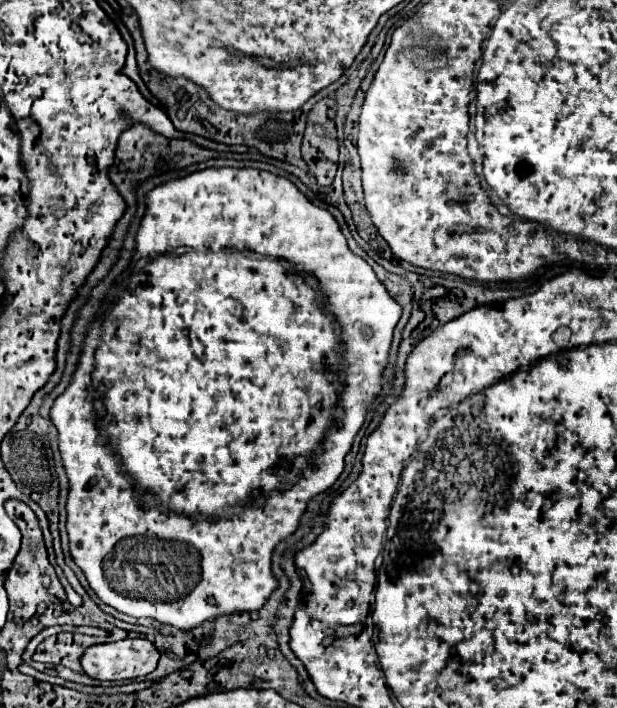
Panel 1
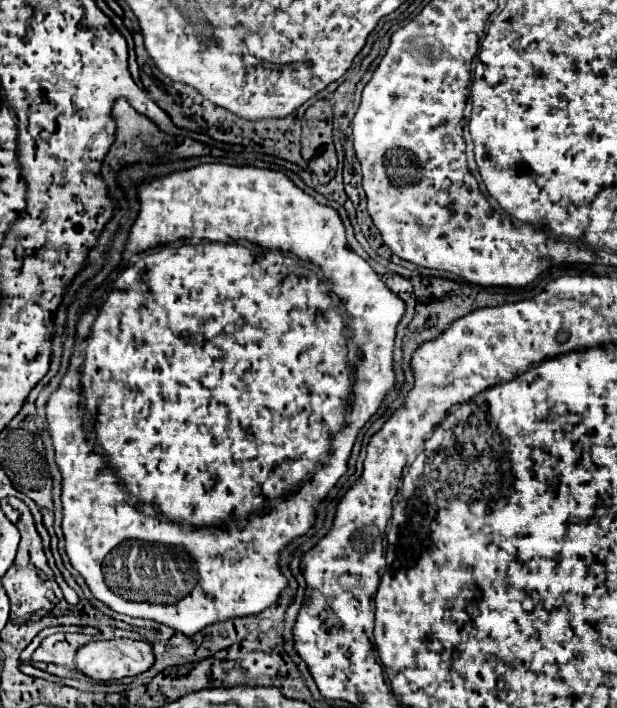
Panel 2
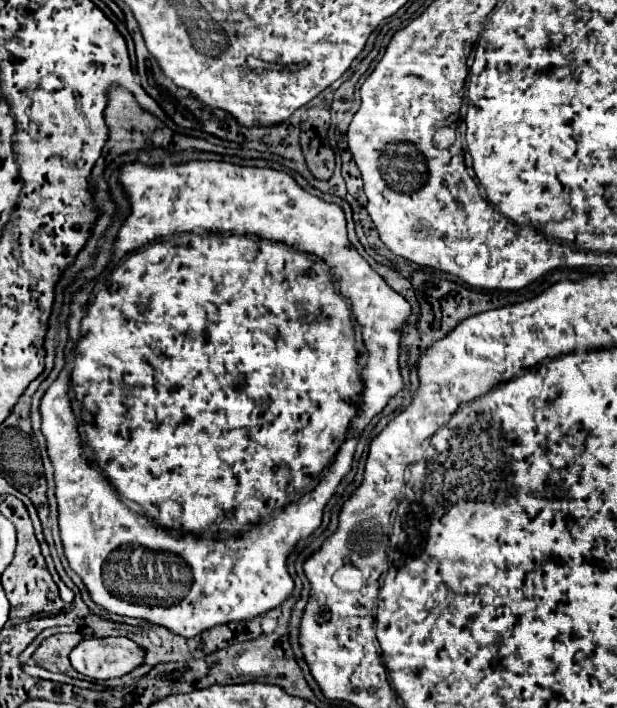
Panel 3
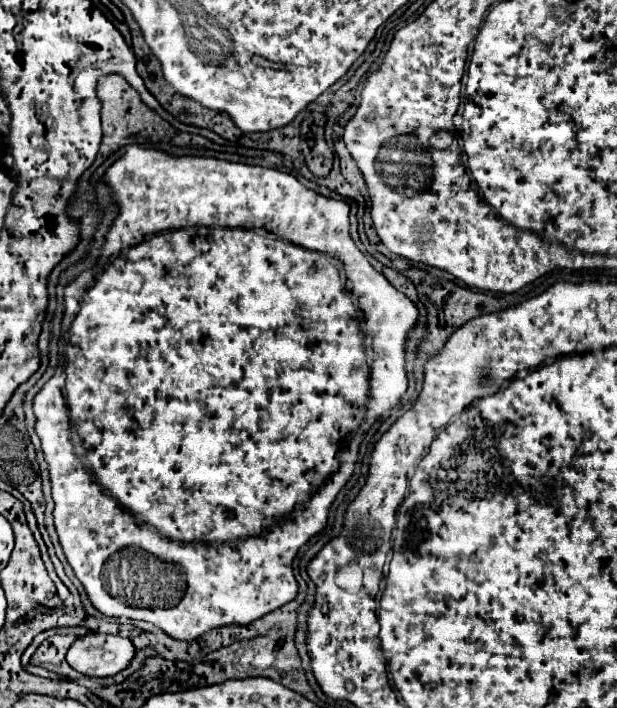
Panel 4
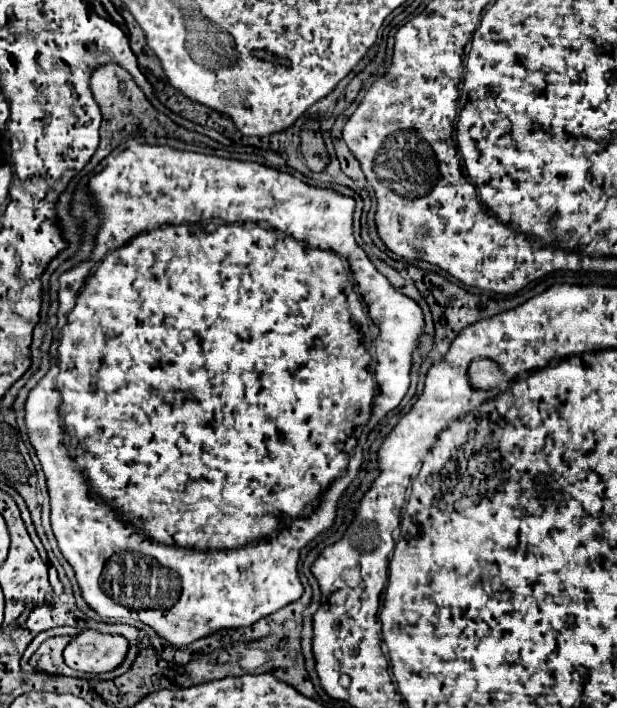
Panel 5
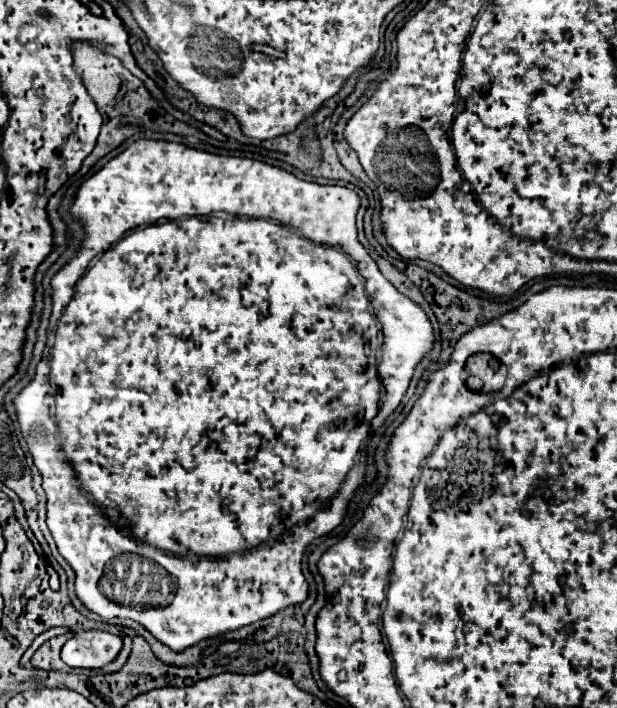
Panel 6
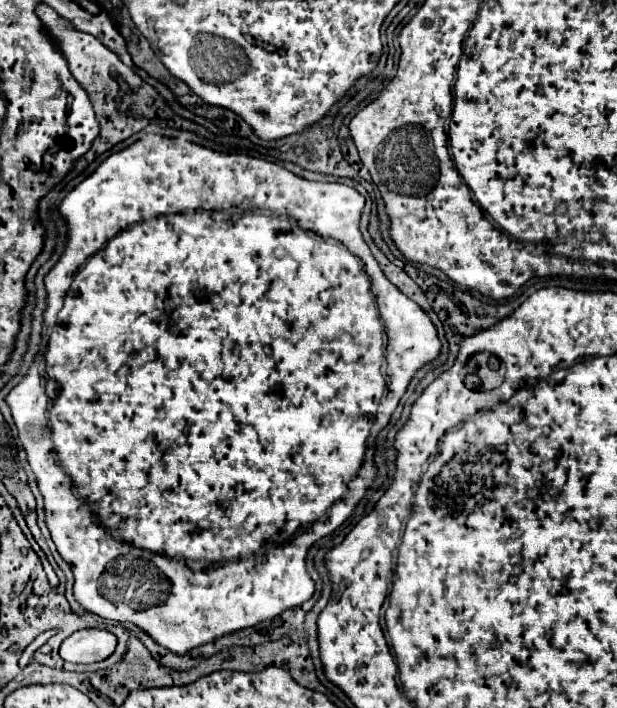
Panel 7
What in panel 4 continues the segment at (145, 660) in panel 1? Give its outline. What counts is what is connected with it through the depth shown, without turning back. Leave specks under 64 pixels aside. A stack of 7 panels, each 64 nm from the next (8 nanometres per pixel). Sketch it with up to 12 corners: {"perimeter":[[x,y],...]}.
{"perimeter":[[88,632],[66,660],[84,676],[126,670],[130,638]]}

